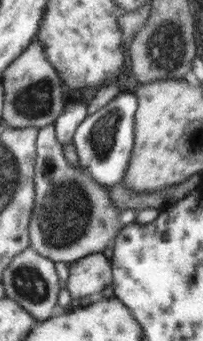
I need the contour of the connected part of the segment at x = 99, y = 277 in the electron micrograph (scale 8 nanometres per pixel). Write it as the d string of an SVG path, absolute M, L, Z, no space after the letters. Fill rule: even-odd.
M100 252L84 256L68 265L66 290L71 298L83 298L110 286L110 264Z

